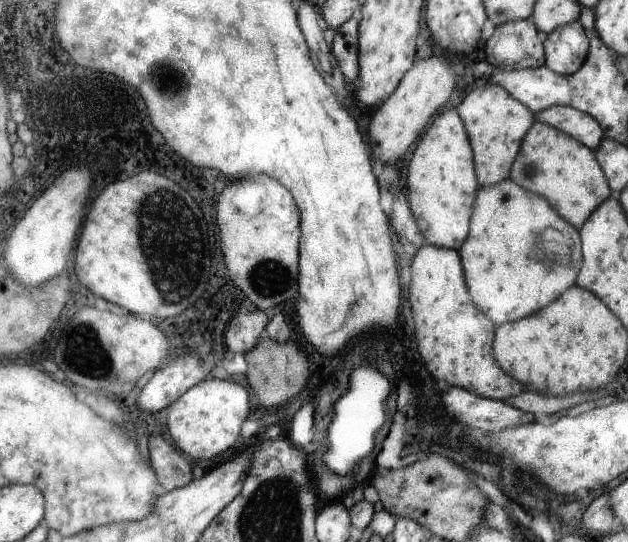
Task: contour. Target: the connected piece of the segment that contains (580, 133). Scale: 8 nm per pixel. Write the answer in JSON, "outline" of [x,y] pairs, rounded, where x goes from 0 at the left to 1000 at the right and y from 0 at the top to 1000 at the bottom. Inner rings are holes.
{"outline":[[[904,196],[873,197],[852,212],[854,223],[874,229],[924,258],[947,282],[963,256],[963,238],[944,214]]]}

